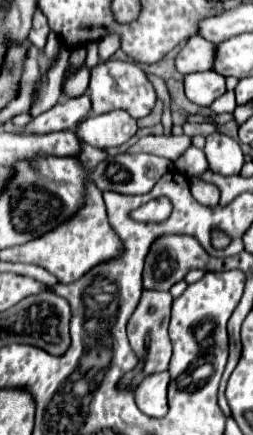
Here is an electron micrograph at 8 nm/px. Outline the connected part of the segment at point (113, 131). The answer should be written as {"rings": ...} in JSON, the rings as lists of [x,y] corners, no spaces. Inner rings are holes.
{"rings":[[[110,111],[104,115],[90,115],[78,127],[78,137],[92,147],[110,149],[124,145],[136,133],[136,129],[136,119],[126,111]]]}

